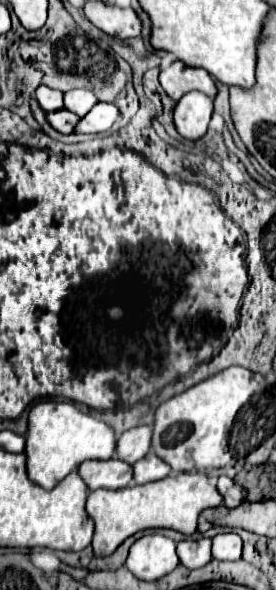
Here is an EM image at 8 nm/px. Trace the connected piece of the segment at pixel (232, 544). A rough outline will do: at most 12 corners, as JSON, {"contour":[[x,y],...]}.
{"contour":[[235,533],[213,537],[213,557],[237,561],[243,541]]}

